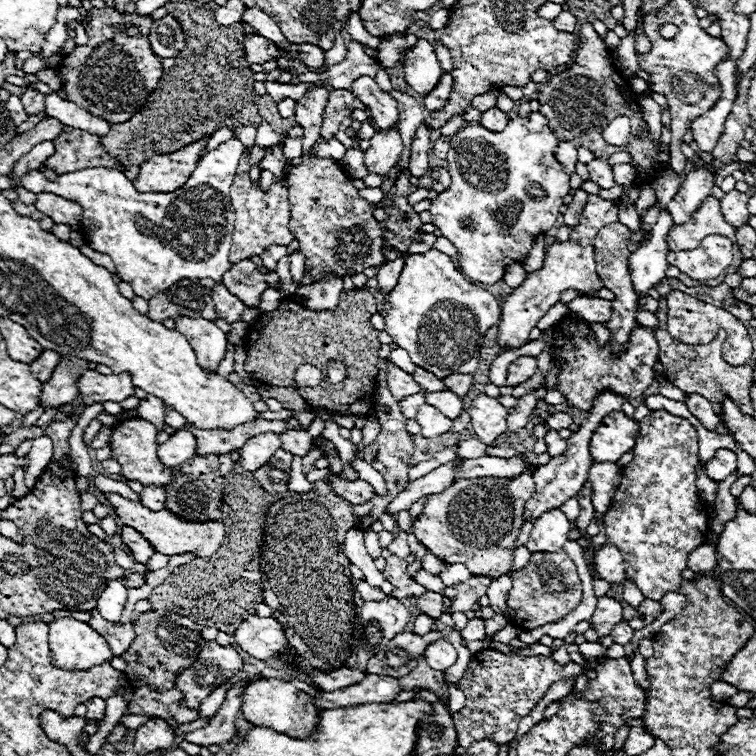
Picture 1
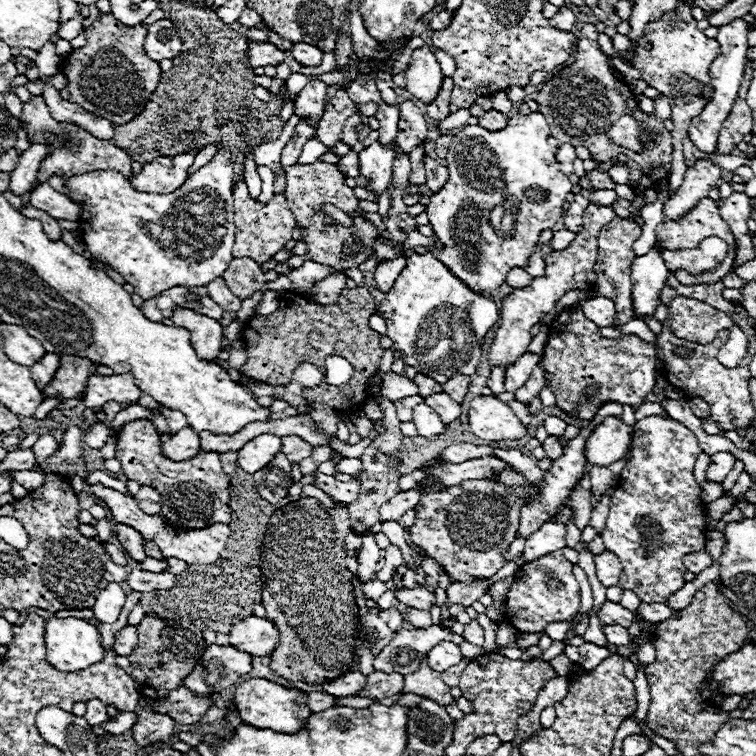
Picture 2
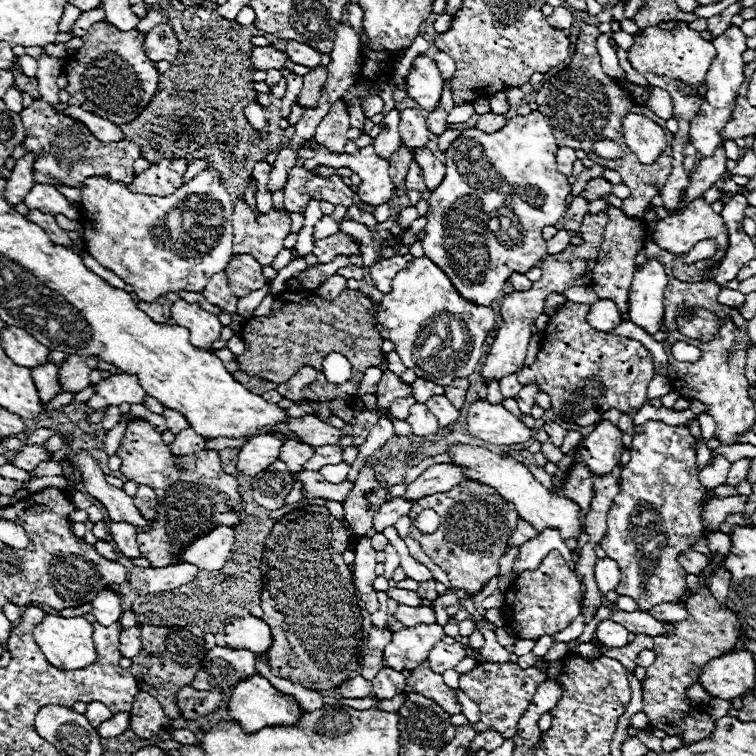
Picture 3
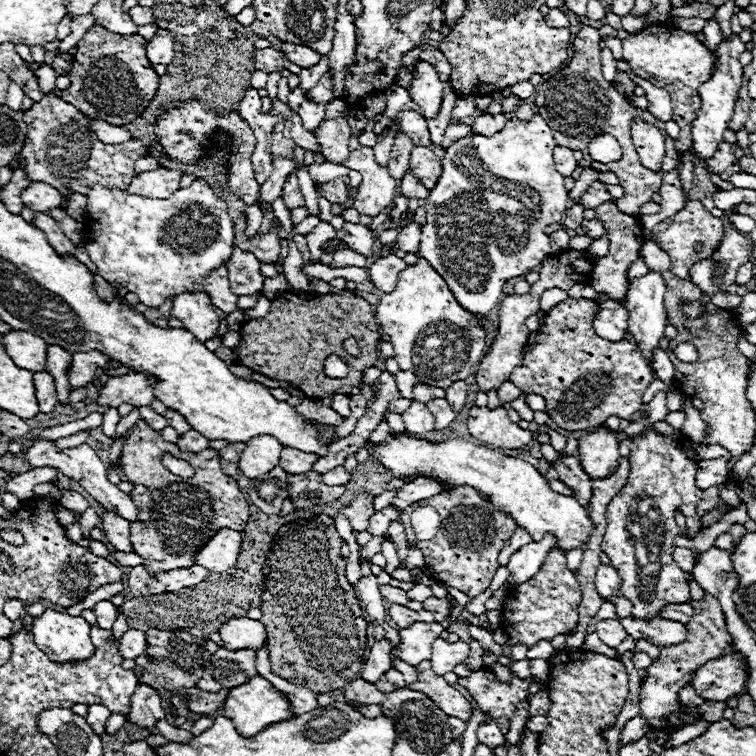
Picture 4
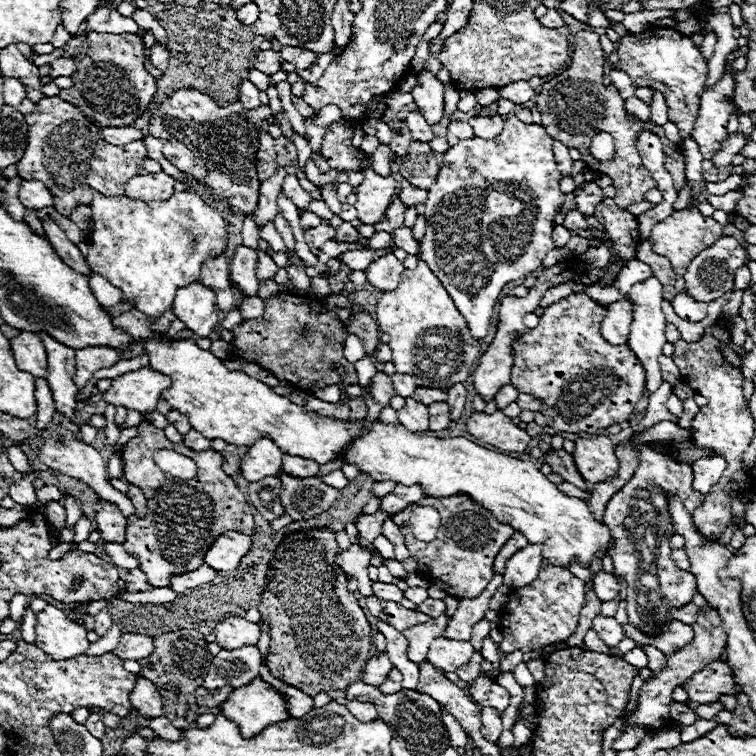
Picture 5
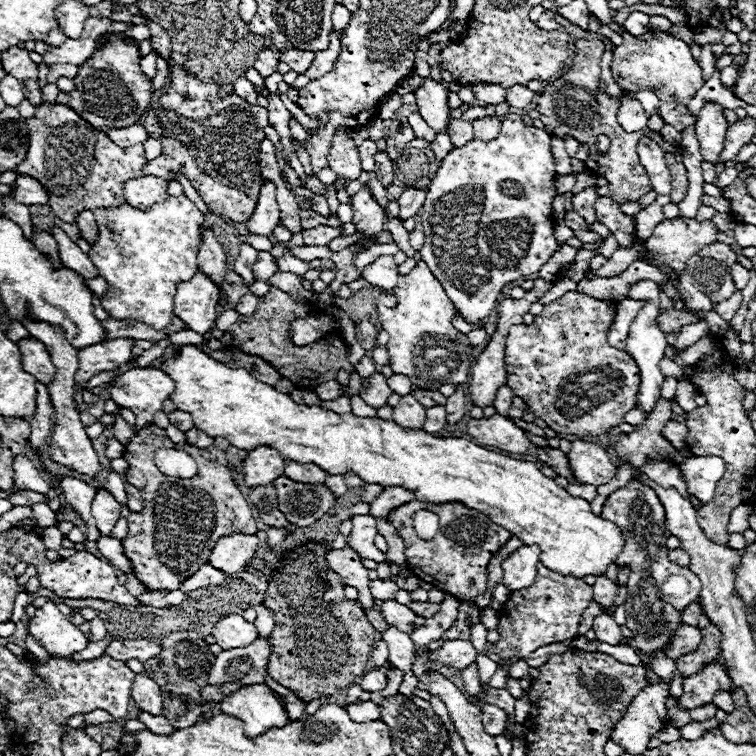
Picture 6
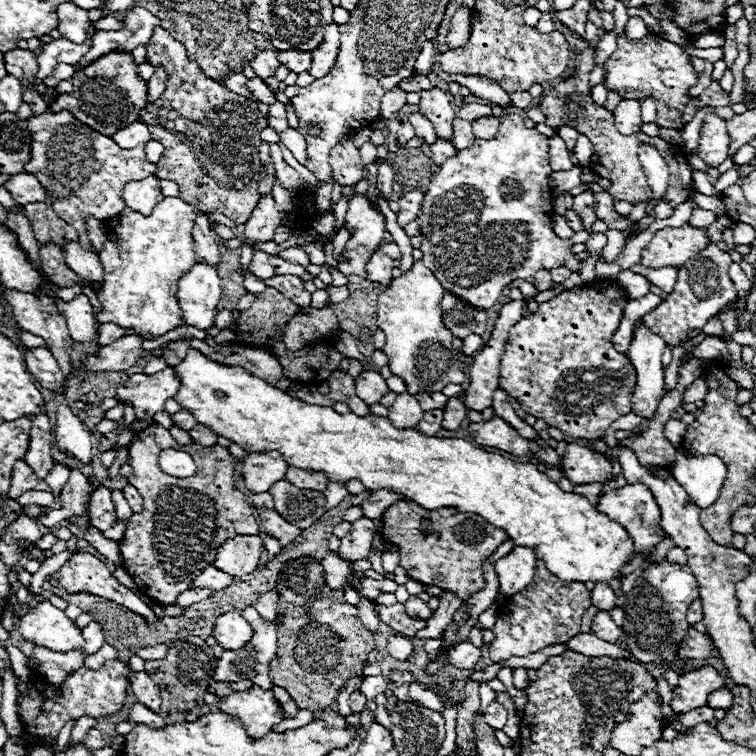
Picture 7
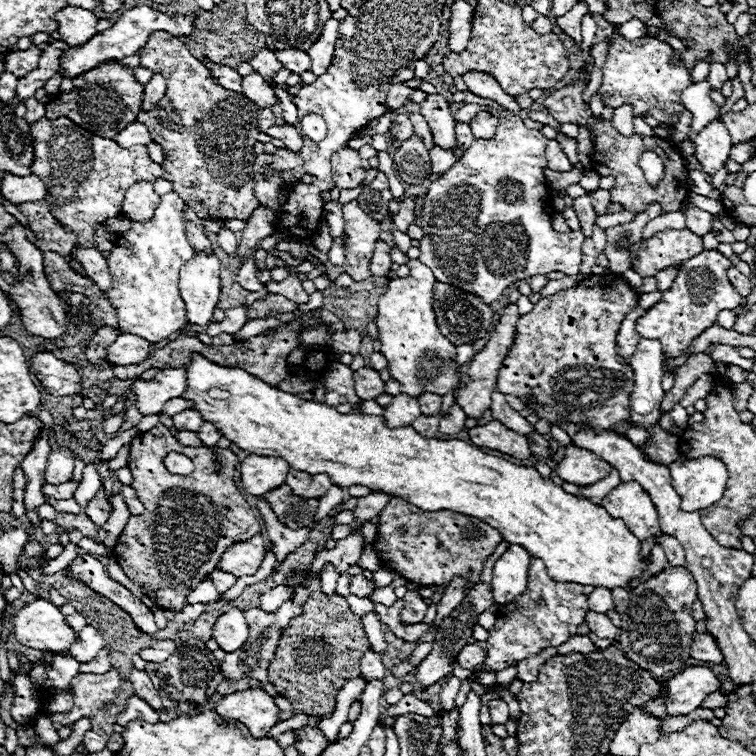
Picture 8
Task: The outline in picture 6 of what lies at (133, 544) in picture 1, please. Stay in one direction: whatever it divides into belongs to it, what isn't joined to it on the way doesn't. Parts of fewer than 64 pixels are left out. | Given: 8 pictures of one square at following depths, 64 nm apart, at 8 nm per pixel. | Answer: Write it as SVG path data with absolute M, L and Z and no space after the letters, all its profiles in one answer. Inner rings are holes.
M99 489L94 496L91 505L91 513L96 520L96 528L100 530L102 536L110 536L120 514L120 504L114 500L114 496L109 491Z

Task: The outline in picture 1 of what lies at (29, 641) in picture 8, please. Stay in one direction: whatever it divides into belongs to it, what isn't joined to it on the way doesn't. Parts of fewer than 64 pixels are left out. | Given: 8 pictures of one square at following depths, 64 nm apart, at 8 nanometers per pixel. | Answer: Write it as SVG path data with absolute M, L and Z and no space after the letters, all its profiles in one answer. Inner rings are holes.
M58 618L48 628L50 660L62 670L90 670L114 656L108 642L86 622Z

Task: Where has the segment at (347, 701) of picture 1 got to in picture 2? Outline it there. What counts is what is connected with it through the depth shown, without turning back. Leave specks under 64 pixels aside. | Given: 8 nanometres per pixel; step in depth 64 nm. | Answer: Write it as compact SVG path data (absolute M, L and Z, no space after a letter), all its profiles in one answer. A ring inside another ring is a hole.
M374 672L374 674L368 676L366 688L364 688L360 694L356 694L356 696L382 700L382 698L390 698L390 696L394 696L394 694L400 694L403 690L403 685L403 676L401 674ZM308 692L308 706L312 712L336 706L336 700L338 700L336 696L330 696L326 692Z

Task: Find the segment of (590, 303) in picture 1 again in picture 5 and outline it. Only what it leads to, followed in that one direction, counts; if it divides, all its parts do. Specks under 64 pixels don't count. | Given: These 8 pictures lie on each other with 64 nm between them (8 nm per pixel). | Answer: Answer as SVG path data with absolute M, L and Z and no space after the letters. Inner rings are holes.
M618 300L606 306L606 318L600 324L600 334L610 344L626 344L628 326L632 322L632 304L628 300Z

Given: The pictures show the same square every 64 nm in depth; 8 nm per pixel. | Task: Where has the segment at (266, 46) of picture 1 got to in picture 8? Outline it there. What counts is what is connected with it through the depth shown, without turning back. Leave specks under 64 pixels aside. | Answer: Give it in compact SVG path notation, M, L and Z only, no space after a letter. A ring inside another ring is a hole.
M260 50L252 60L250 60L250 66L262 74L262 78L266 78L266 82L274 80L276 72L282 68L282 64L276 60L276 54L272 50Z

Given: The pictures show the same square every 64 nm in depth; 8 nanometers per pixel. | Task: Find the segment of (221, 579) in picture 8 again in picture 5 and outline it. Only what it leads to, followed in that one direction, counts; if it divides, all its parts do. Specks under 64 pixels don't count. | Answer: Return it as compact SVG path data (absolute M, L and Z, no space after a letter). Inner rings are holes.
M202 564L200 568L192 570L192 572L172 576L172 578L170 578L170 586L168 586L168 588L170 588L170 590L174 590L174 592L184 592L184 590L188 590L188 588L196 588L196 586L200 586L200 584L210 582L214 576L216 576L216 572L214 572L210 566Z

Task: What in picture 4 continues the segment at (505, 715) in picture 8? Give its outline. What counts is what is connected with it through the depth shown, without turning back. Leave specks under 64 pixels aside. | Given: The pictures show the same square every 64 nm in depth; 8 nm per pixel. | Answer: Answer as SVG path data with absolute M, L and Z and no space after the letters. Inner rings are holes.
M492 720L482 722L480 728L478 728L478 732L476 732L476 736L478 736L478 742L480 744L484 744L484 746L488 746L492 750L498 748L500 744L504 744L504 734L500 732L498 724L492 722Z

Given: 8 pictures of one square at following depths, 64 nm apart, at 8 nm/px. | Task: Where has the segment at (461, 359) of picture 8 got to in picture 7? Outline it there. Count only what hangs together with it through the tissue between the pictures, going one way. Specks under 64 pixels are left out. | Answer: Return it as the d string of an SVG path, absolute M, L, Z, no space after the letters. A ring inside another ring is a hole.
M470 334L470 336L466 336L466 338L464 338L462 352L464 352L466 356L470 356L470 354L472 354L472 352L476 352L480 346L482 346L482 336L478 336L478 334Z

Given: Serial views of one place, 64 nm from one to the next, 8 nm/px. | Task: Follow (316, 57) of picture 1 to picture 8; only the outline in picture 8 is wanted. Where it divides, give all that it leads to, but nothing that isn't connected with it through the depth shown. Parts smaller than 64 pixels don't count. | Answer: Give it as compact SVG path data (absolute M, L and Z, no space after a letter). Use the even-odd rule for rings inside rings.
M276 50L276 58L282 62L284 68L288 68L290 72L304 72L304 70L310 70L310 56L302 50Z

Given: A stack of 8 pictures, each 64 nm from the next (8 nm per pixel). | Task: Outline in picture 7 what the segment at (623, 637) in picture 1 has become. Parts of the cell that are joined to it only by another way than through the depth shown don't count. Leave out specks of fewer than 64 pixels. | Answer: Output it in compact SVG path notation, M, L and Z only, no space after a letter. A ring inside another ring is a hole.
M600 610L592 620L592 634L596 634L600 640L606 640L606 642L614 644L622 638L622 628L614 624L614 620L610 618L608 612Z

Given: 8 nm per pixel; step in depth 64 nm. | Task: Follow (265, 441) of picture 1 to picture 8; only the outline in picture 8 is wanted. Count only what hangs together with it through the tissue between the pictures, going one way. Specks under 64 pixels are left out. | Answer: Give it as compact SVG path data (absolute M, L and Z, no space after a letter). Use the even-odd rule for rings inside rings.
M248 454L240 462L242 488L252 496L262 496L286 480L288 468L288 462L280 456Z

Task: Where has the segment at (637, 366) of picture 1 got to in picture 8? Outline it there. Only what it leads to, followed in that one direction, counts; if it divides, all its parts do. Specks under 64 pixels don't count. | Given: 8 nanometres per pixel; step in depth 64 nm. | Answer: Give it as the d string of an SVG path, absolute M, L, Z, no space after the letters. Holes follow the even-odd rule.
M606 274L606 276L590 276L590 278L584 278L578 286L570 288L570 290L560 290L552 296L546 296L542 298L540 302L534 304L534 310L526 316L522 316L516 324L516 334L514 334L514 342L500 366L500 378L498 378L498 386L496 390L502 392L502 394L512 394L512 396L518 396L518 398L526 398L528 402L534 400L536 402L536 408L534 408L534 414L546 422L550 422L552 426L558 426L558 422L572 422L572 424L582 424L586 422L590 426L590 430L598 432L598 430L610 430L614 424L618 424L620 420L626 420L630 416L630 392L632 392L632 386L634 386L634 372L630 368L630 364L620 358L616 354L616 332L626 316L626 312L630 312L630 308L636 306L636 300L638 300L638 294L632 294L630 292L630 286L620 280L620 276L616 274Z

